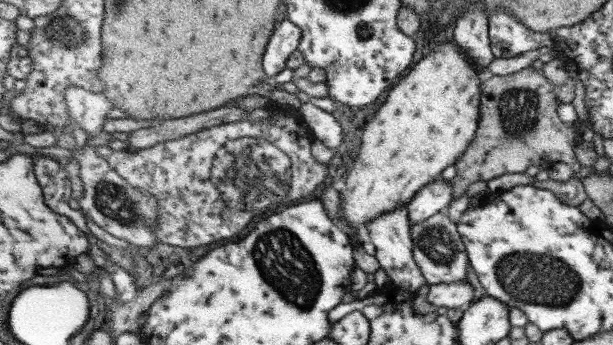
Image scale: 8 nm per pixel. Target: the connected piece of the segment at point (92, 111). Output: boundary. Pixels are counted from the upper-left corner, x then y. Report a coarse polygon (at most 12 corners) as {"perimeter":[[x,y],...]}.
{"perimeter":[[69,86],[72,117],[91,137],[117,107],[104,93]]}

